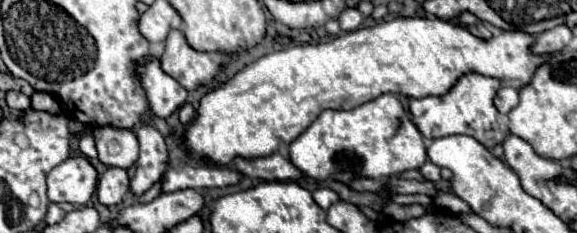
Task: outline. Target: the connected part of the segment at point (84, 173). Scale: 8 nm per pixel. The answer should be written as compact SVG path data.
M68 158L48 172L48 200L84 206L96 190L98 172L86 158Z

